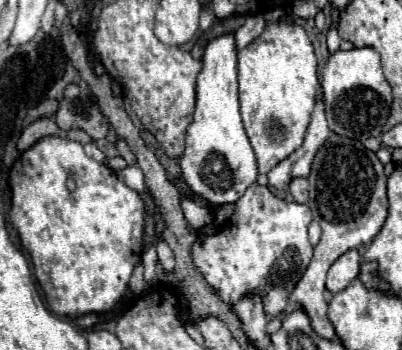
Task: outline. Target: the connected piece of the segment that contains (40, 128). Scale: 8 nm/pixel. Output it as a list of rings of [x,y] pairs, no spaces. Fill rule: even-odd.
[[[38,118],[22,132],[22,136],[18,140],[18,150],[24,152],[26,148],[36,144],[36,140],[40,140],[44,136],[64,136],[64,130],[58,128],[54,118]]]

